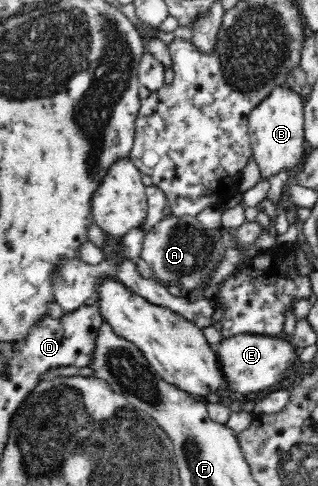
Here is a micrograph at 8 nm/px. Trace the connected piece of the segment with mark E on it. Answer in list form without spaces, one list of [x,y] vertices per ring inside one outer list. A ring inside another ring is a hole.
[[[244,334],[225,337],[217,348],[217,355],[220,356],[221,367],[224,368],[225,379],[228,380],[227,390],[249,394],[279,384],[287,376],[287,370],[299,360],[300,348],[284,335],[276,337]]]

